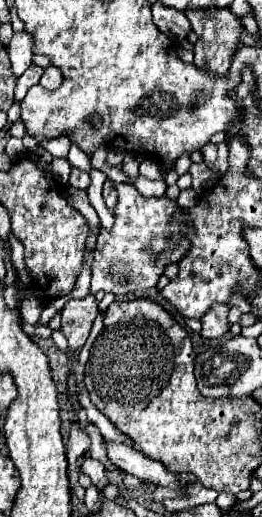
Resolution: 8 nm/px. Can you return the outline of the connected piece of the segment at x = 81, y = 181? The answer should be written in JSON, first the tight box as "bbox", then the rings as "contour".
{"bbox":[68,167,90,189],"contour":[[[72,167],[72,173],[70,173],[70,181],[68,181],[72,187],[76,189],[88,189],[90,185],[90,175],[78,167]]]}

